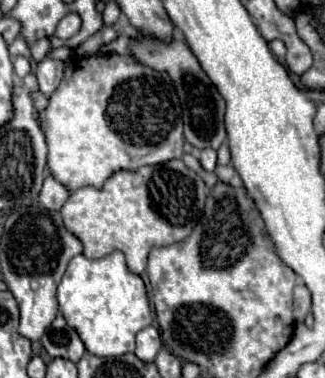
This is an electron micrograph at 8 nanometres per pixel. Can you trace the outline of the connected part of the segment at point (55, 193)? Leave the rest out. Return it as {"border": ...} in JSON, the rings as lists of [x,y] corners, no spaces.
{"border":[[[47,175],[45,177],[45,185],[39,193],[39,203],[41,207],[45,209],[53,209],[53,211],[59,211],[63,207],[63,203],[69,199],[69,189],[65,185],[61,185],[55,177]]]}

